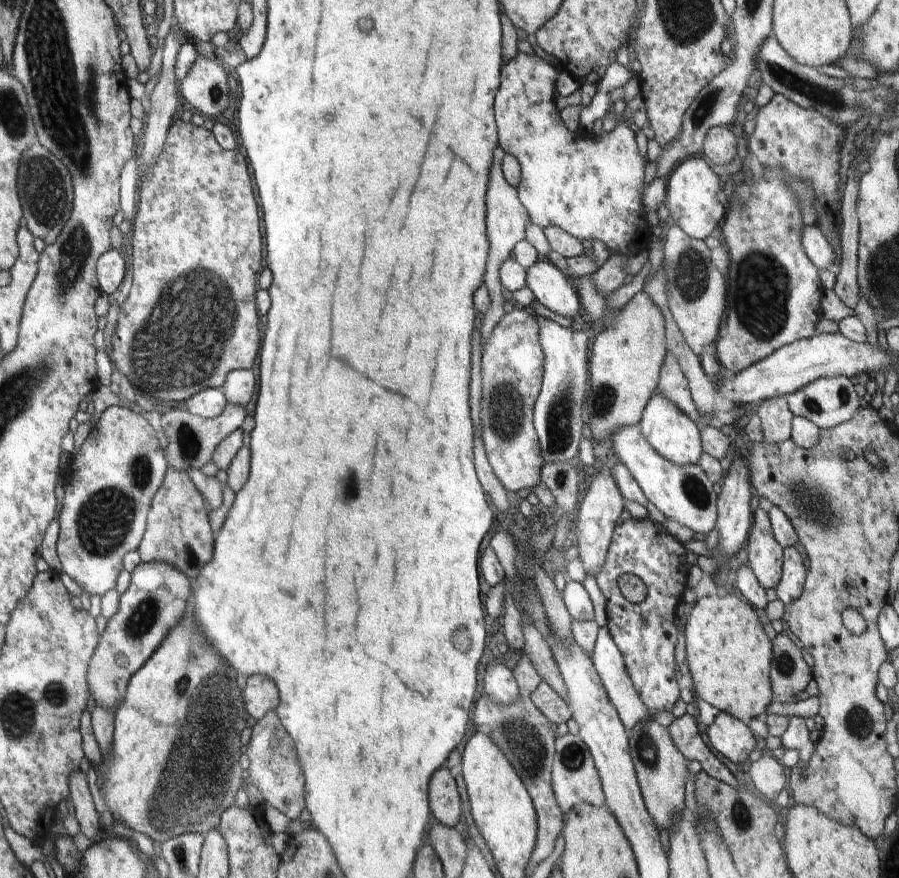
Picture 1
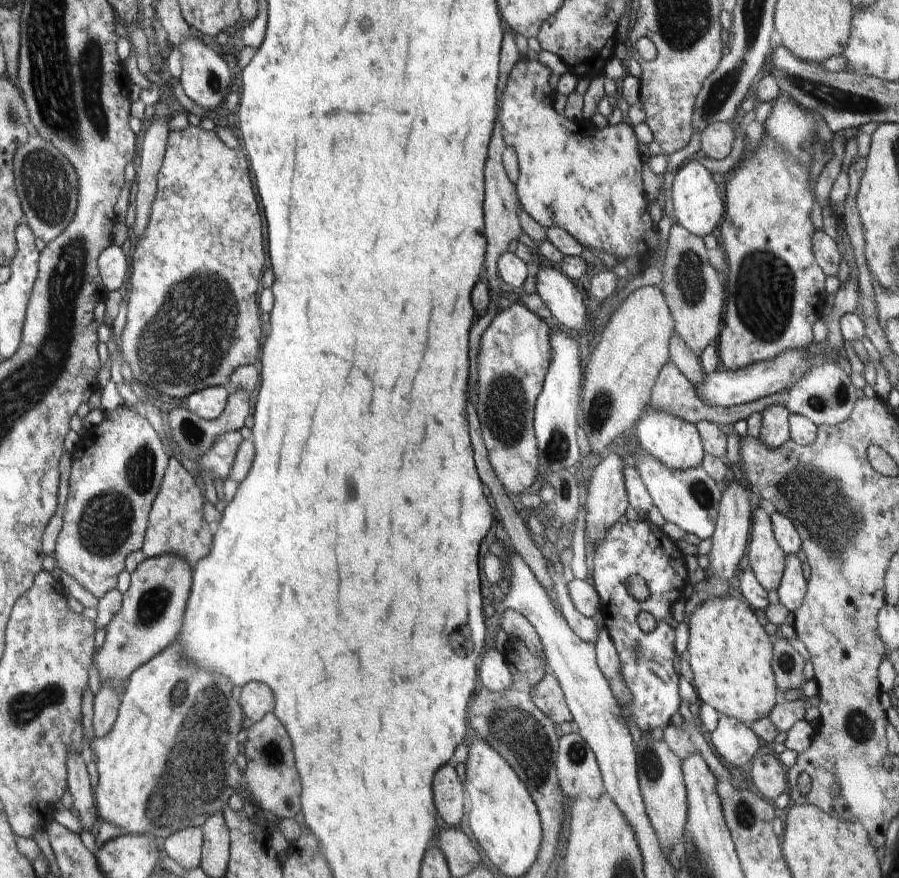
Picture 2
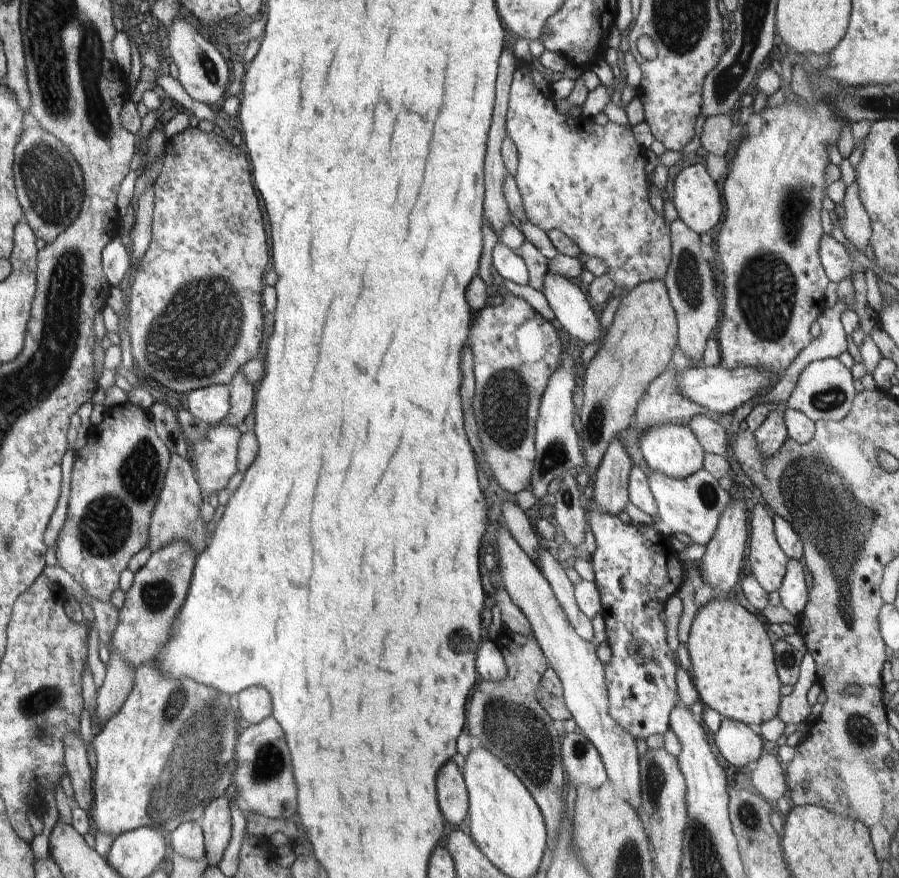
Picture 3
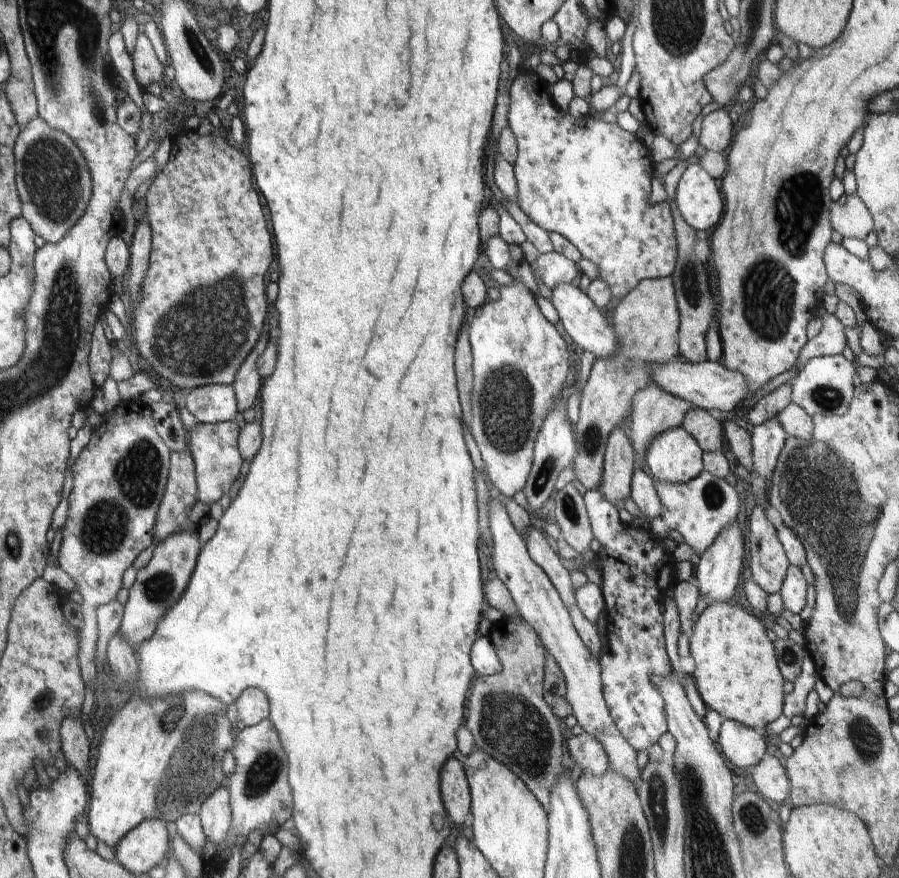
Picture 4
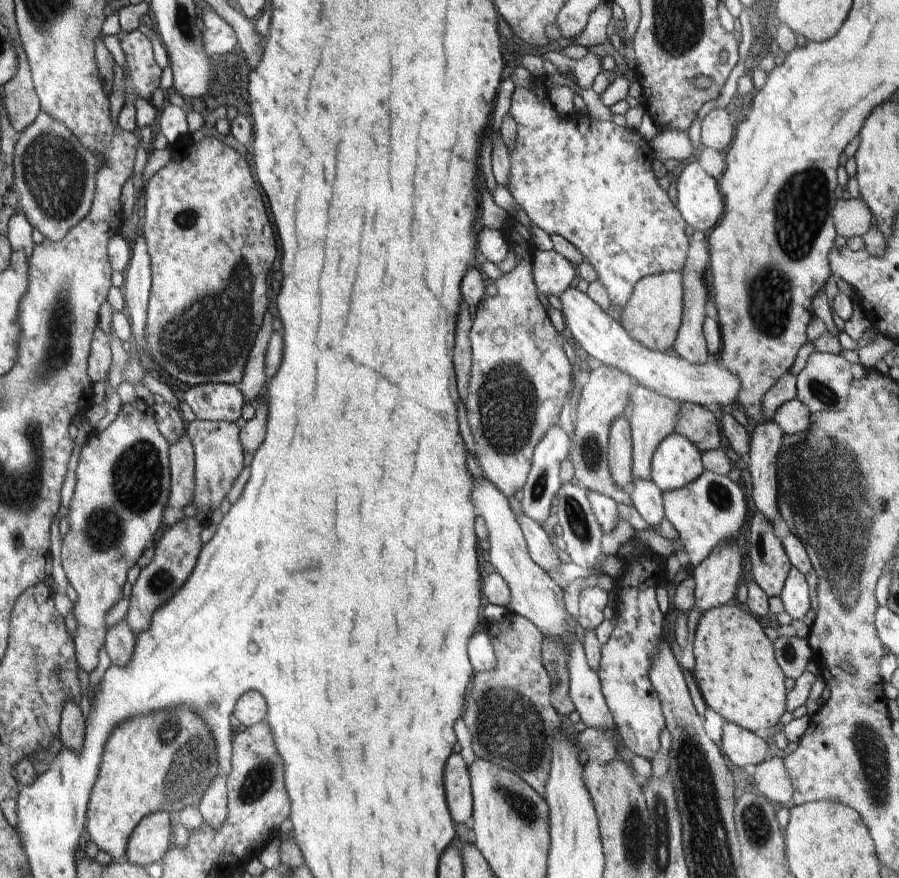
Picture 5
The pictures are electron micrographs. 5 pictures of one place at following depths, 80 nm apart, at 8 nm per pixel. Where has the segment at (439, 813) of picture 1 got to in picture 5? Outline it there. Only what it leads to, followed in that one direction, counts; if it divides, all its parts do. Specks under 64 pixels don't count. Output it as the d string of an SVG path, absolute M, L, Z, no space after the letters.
M452 754L444 768L444 790L454 824L473 816L473 795L468 766L460 754Z

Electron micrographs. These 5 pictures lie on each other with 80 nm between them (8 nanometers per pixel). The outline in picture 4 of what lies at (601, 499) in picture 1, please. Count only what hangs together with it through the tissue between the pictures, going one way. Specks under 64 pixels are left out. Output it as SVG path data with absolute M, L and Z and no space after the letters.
M618 426L610 432L604 456L600 490L604 500L621 507L631 494L632 476L636 470L635 454L626 433Z

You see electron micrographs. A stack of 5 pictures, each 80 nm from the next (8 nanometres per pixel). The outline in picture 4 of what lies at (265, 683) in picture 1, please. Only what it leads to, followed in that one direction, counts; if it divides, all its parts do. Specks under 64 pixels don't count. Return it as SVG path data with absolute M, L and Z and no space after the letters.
M248 688L236 700L238 718L252 727L269 718L269 701L265 692L258 688Z

